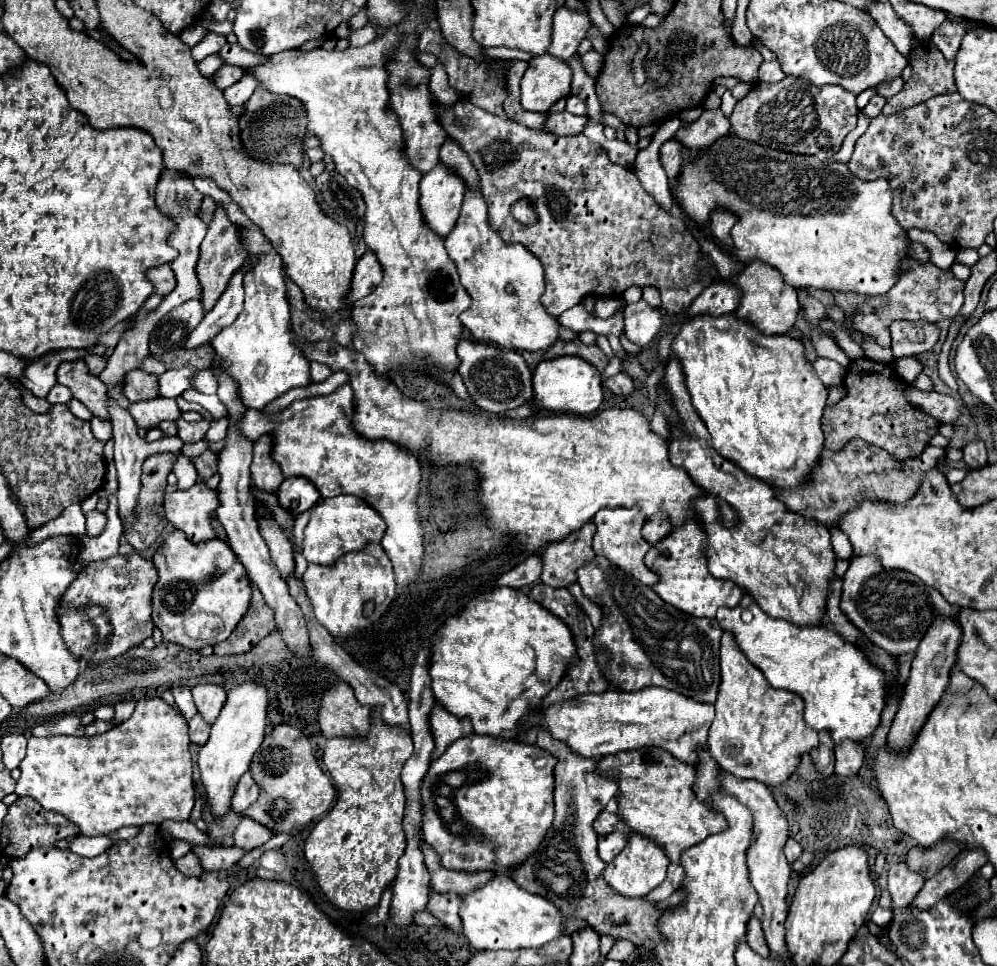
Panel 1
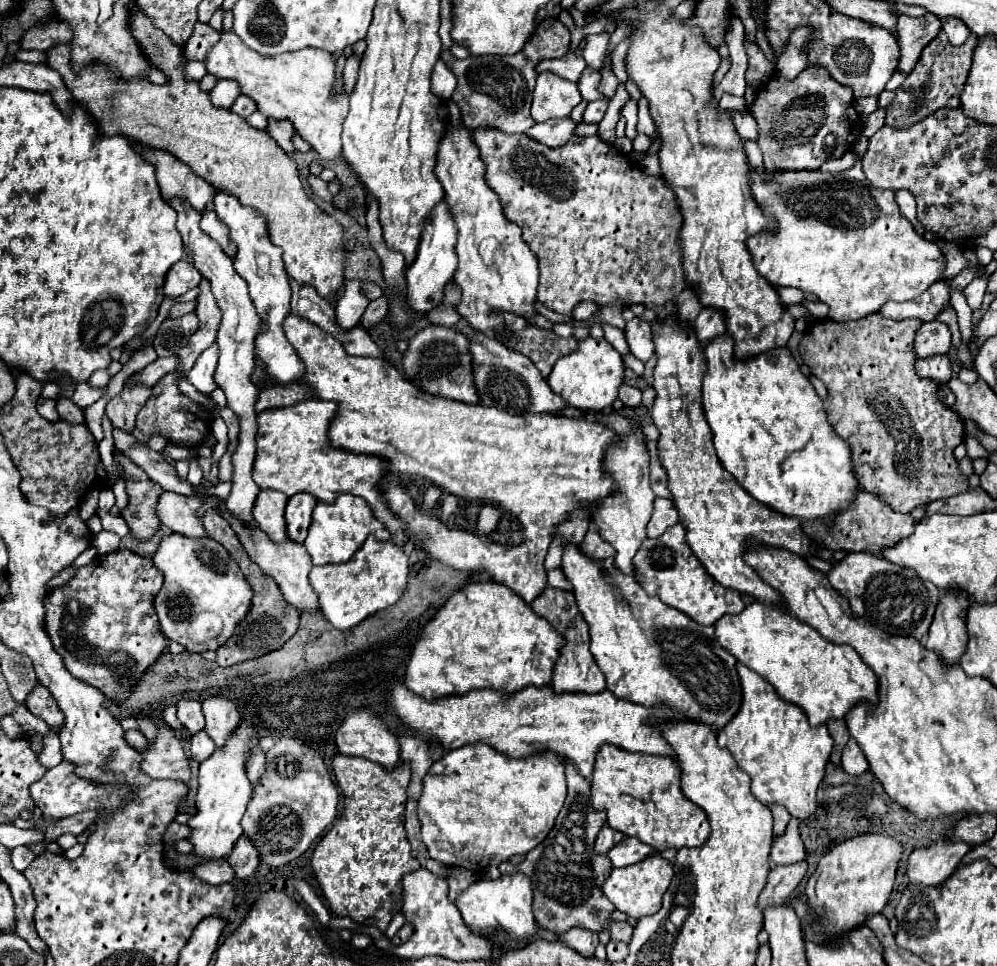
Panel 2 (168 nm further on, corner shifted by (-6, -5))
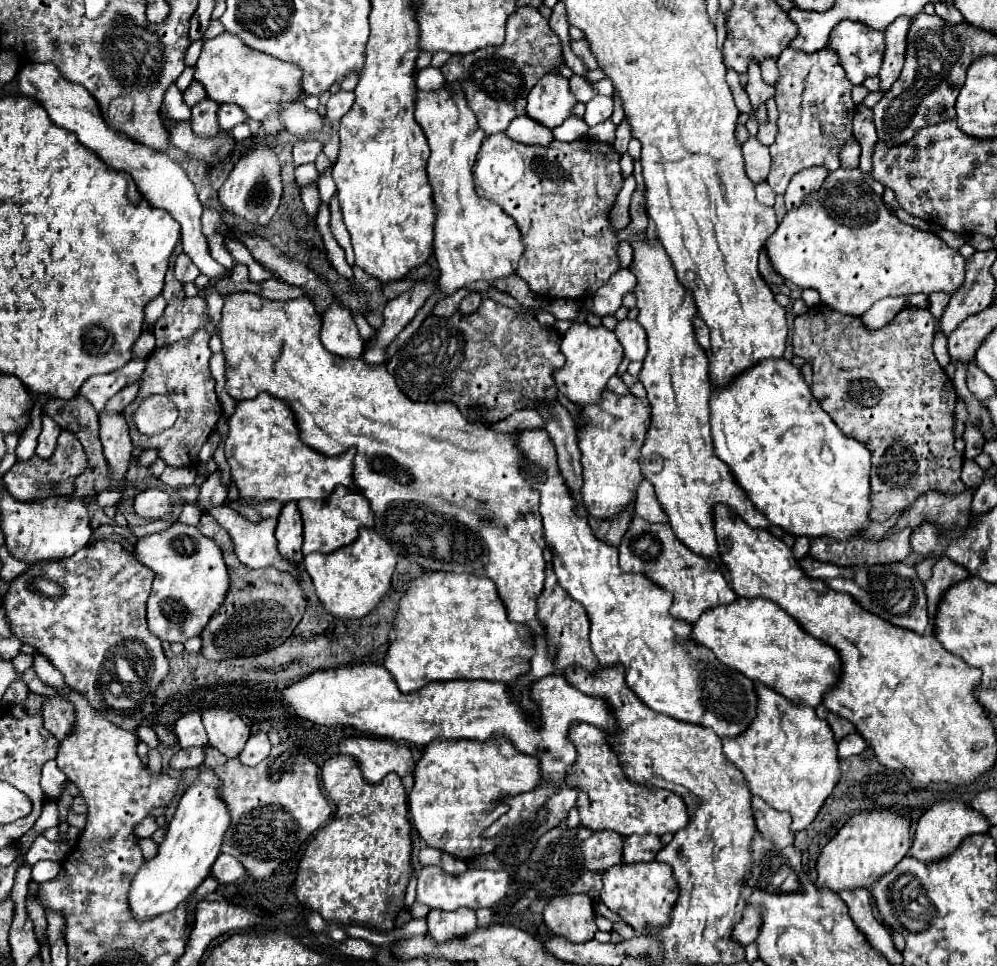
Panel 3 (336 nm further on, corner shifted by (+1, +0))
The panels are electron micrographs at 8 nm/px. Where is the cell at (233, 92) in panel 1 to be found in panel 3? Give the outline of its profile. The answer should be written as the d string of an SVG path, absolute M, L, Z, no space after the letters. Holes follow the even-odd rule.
M221 105L217 111L217 121L223 131L233 129L237 123L243 123L245 119L247 115L241 109L235 109L235 105Z

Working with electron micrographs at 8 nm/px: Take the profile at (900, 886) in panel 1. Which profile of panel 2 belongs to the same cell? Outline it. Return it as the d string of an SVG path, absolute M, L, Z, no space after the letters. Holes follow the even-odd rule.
M940 840L928 848L914 850L908 858L906 876L912 884L920 886L940 886L958 866L962 856L970 848L962 842Z

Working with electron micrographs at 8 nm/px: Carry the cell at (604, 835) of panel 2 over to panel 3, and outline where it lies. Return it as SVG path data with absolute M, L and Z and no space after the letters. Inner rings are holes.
M611 831L593 833L581 845L583 865L589 871L605 871L611 865L623 863L623 837Z

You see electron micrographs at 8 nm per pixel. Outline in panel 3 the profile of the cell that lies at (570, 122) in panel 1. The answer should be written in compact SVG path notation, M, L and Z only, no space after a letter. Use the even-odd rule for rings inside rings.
M527 115L515 117L515 121L511 121L511 125L507 127L505 135L523 145L549 145L553 141L551 129L543 129L543 125L531 121Z

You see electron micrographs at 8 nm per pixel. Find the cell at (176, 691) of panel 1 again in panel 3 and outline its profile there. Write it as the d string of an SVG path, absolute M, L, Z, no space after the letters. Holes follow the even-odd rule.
M197 711L193 713L187 713L185 717L181 717L177 723L175 723L175 733L177 733L177 739L181 743L181 747L201 747L201 745L207 745L209 739L207 739L207 731L201 723L201 715Z

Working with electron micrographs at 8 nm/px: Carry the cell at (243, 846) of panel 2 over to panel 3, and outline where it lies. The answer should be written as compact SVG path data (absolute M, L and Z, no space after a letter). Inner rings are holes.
M221 853L221 855L217 857L217 861L215 861L211 873L215 875L215 879L217 879L219 883L225 885L225 883L237 881L237 879L245 873L245 869L243 869L233 857L227 857L225 853Z

